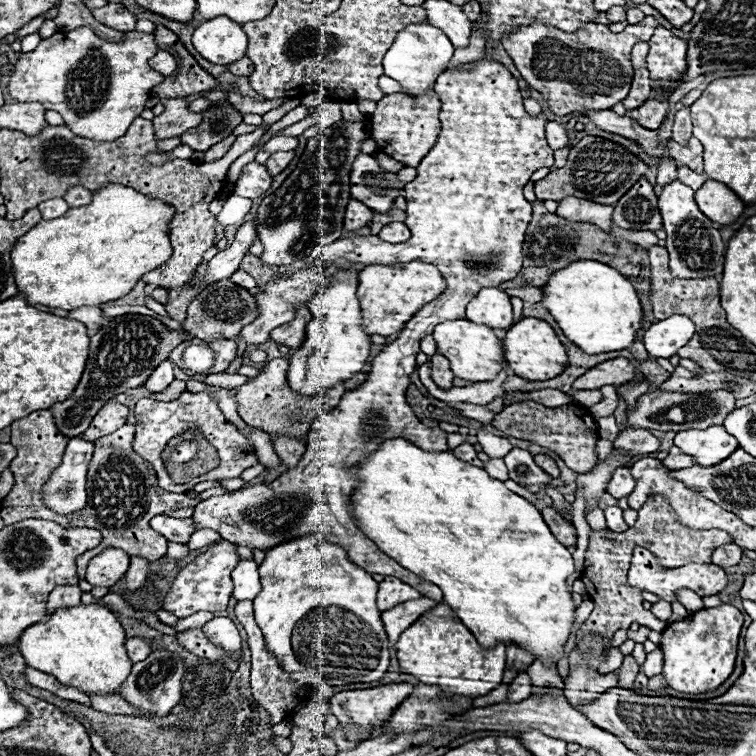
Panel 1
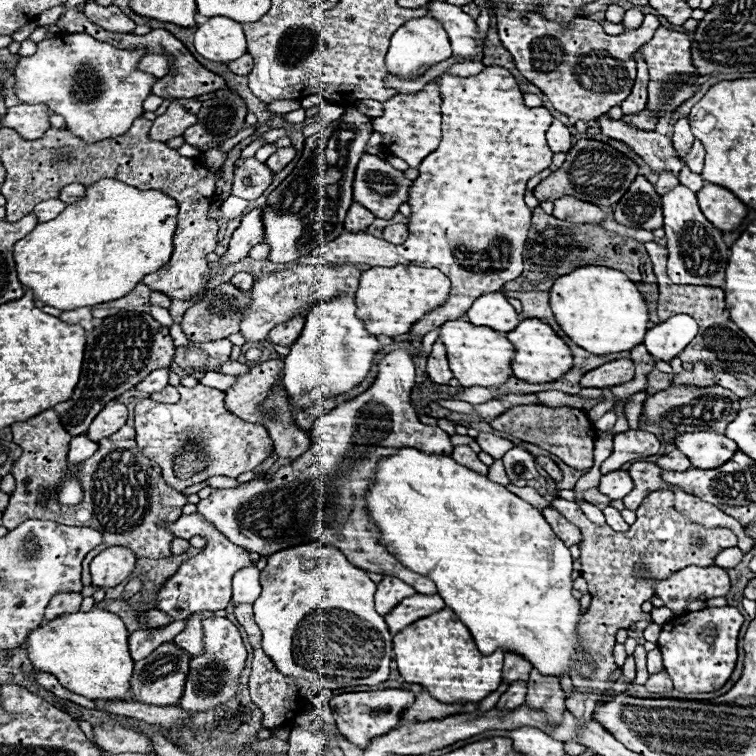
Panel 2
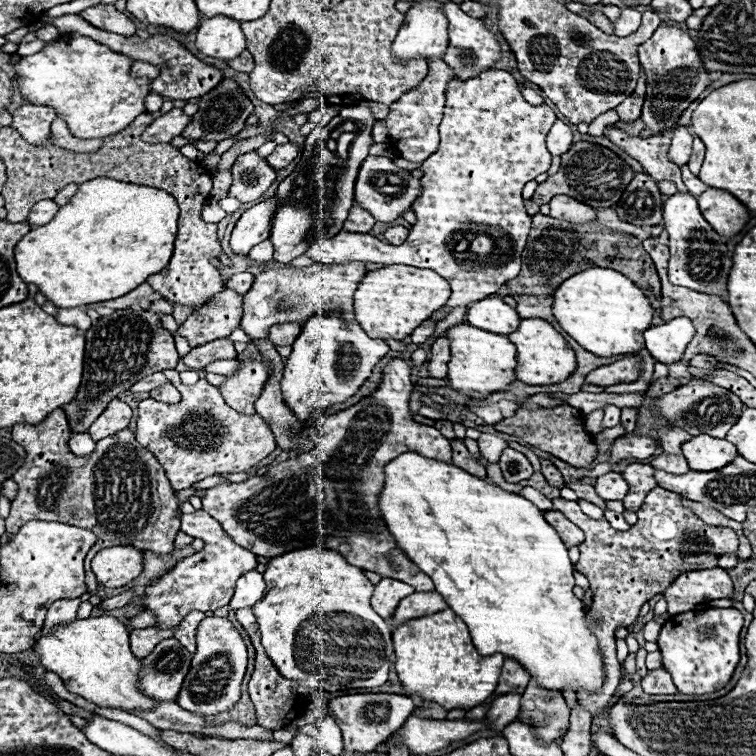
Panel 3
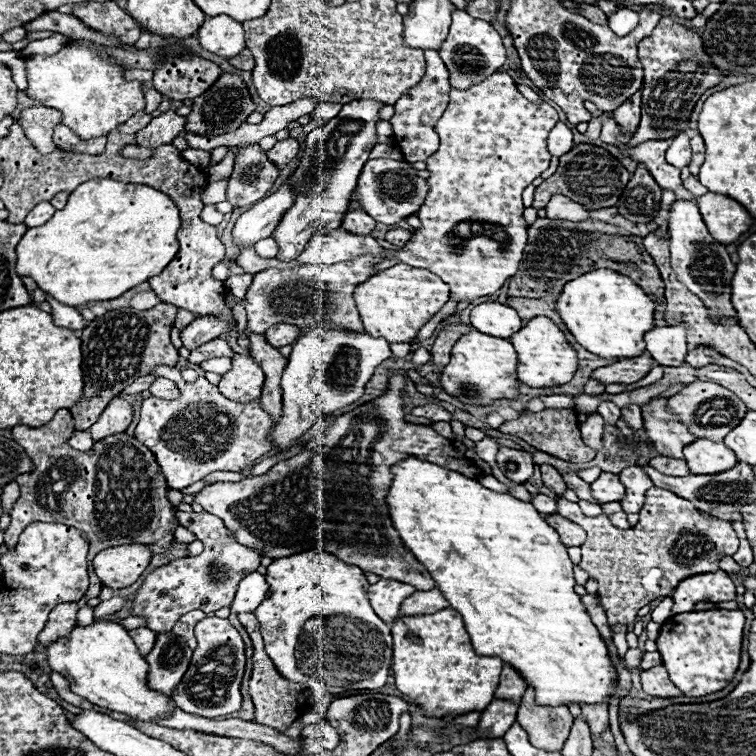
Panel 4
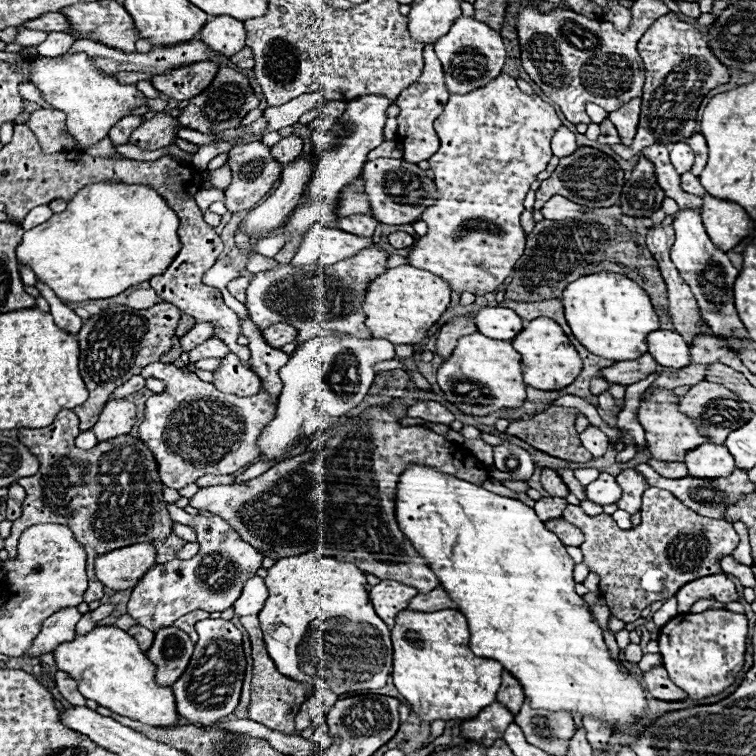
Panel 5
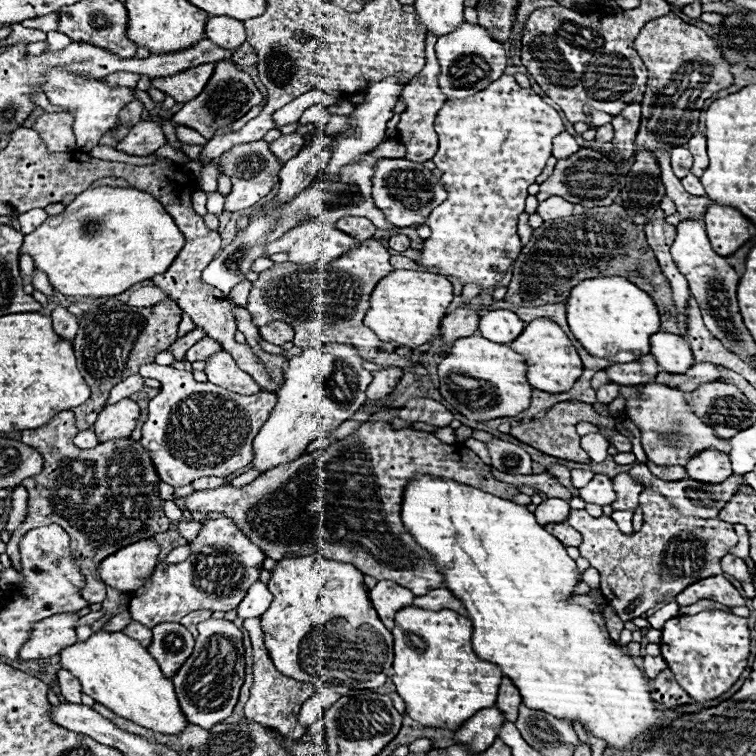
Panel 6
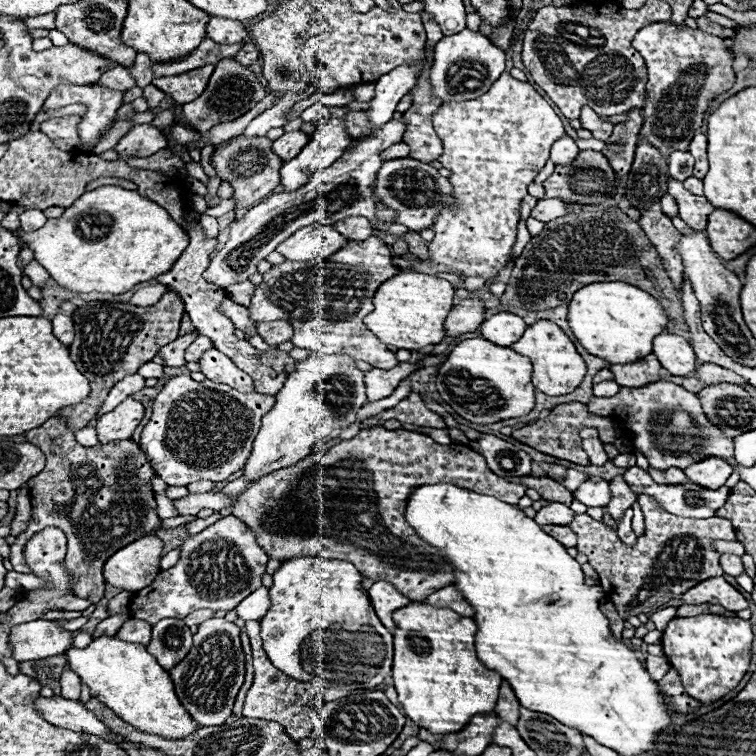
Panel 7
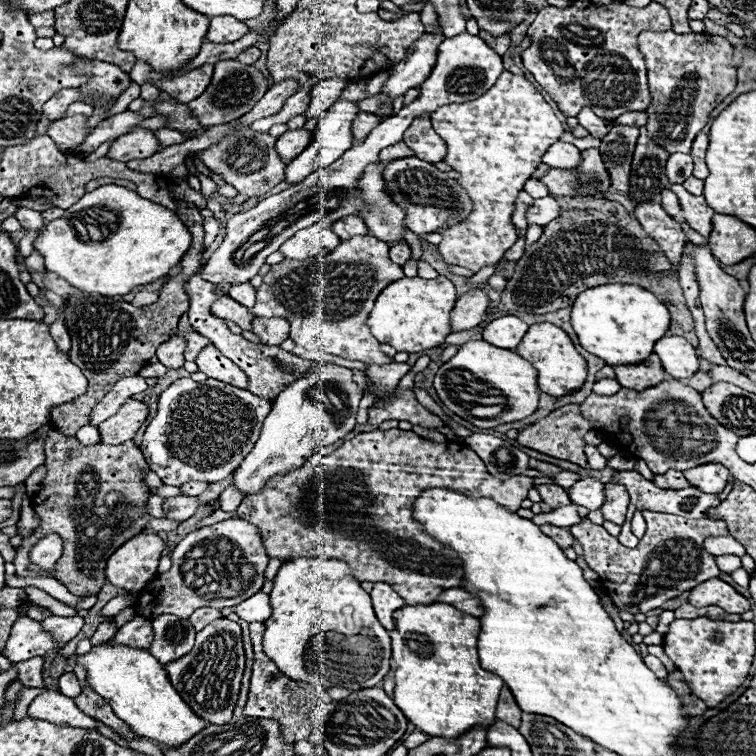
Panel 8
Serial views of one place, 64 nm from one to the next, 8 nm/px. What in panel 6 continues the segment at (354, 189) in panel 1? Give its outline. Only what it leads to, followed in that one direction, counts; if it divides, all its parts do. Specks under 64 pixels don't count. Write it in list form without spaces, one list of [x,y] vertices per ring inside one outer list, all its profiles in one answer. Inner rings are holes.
[[[382,158],[376,164],[372,180],[372,198],[388,222],[400,228],[418,228],[426,224],[428,214],[448,198],[448,192],[440,178],[436,178],[424,164],[410,162],[406,158]]]

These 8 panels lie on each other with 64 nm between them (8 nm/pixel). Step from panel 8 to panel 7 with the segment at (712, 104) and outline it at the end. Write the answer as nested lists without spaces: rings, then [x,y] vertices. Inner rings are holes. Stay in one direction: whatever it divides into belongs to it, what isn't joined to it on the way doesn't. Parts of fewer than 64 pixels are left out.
[[[664,22],[642,28],[632,44],[642,54],[648,68],[648,96],[642,108],[644,124],[640,138],[660,148],[664,154],[676,150],[688,152],[690,140],[702,126],[710,102],[734,86],[732,54],[726,42],[702,30],[680,30],[672,22]]]

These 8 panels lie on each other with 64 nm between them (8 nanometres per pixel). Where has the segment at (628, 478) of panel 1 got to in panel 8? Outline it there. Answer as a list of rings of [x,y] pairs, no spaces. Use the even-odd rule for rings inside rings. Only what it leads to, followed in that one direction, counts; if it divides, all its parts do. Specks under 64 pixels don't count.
[[[580,478],[566,492],[574,504],[584,506],[588,510],[598,510],[604,502],[604,484],[596,478]]]

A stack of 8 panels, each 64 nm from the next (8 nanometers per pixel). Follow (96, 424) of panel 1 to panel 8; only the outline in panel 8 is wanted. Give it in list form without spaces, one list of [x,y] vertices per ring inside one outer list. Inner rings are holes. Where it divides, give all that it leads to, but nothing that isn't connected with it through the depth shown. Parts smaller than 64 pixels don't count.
[[[128,400],[120,412],[108,420],[104,420],[100,428],[100,436],[104,444],[124,444],[136,436],[140,426],[148,416],[148,406],[138,400]]]

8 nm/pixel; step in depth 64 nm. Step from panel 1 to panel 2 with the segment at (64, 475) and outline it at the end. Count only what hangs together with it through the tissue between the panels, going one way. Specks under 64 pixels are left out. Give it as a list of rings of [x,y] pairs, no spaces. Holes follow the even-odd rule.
[[[80,434],[80,436],[72,436],[70,440],[70,450],[68,450],[68,460],[72,464],[80,464],[84,462],[86,458],[90,458],[94,452],[96,452],[98,444],[92,442],[86,434]],[[64,482],[60,486],[60,494],[58,494],[60,504],[78,504],[78,500],[82,500],[82,492],[80,492],[80,484],[78,482]]]

